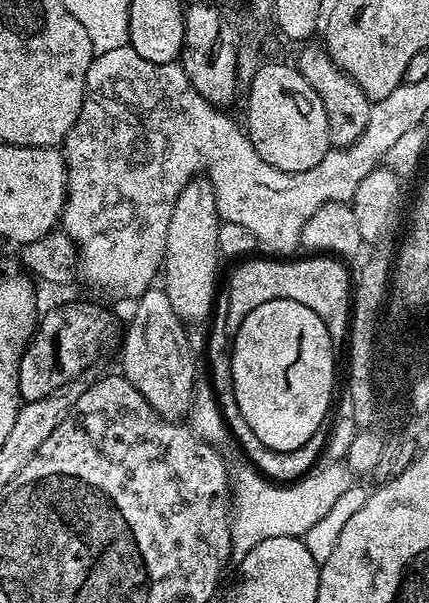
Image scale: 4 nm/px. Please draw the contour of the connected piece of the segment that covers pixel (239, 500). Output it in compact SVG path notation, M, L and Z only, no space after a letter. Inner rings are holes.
M341 464L325 471L311 472L289 485L274 484L253 468L232 471L232 516L230 543L233 552L244 555L264 539L302 537L334 505L336 499L354 484L353 474Z

